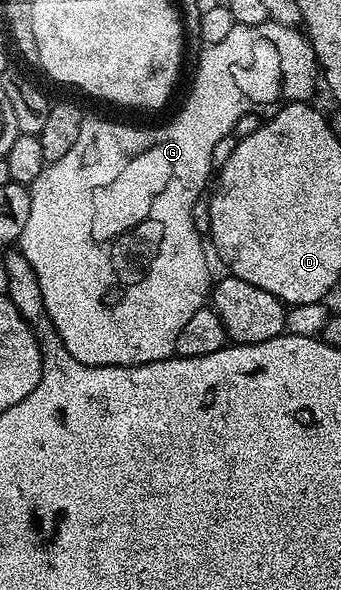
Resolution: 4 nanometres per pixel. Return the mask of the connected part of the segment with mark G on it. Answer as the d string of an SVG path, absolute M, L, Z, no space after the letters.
M267 22L260 25L242 25L235 23L232 34L228 38L201 49L202 57L198 60L198 69L194 72L194 81L190 84L190 93L182 104L182 109L174 116L171 124L163 128L133 128L130 124L113 124L110 120L83 119L80 134L76 143L64 158L47 164L46 168L36 178L34 184L29 185L32 198L32 214L28 214L28 226L24 226L24 234L20 241L20 251L28 258L32 270L36 270L36 278L40 282L42 306L54 329L62 339L62 345L76 358L76 362L84 362L88 366L136 366L137 364L151 364L157 360L169 360L176 353L176 338L180 338L180 330L192 319L192 314L200 310L208 300L212 291L212 275L210 264L206 261L204 238L196 230L192 222L192 206L203 199L202 192L212 180L212 150L216 142L229 137L234 131L236 122L244 113L251 111L254 104L277 105L283 99L282 87L286 84L285 99L290 102L306 102L314 92L314 79L319 79L320 69L314 58L314 48L309 39L297 27L289 28L283 24Z

